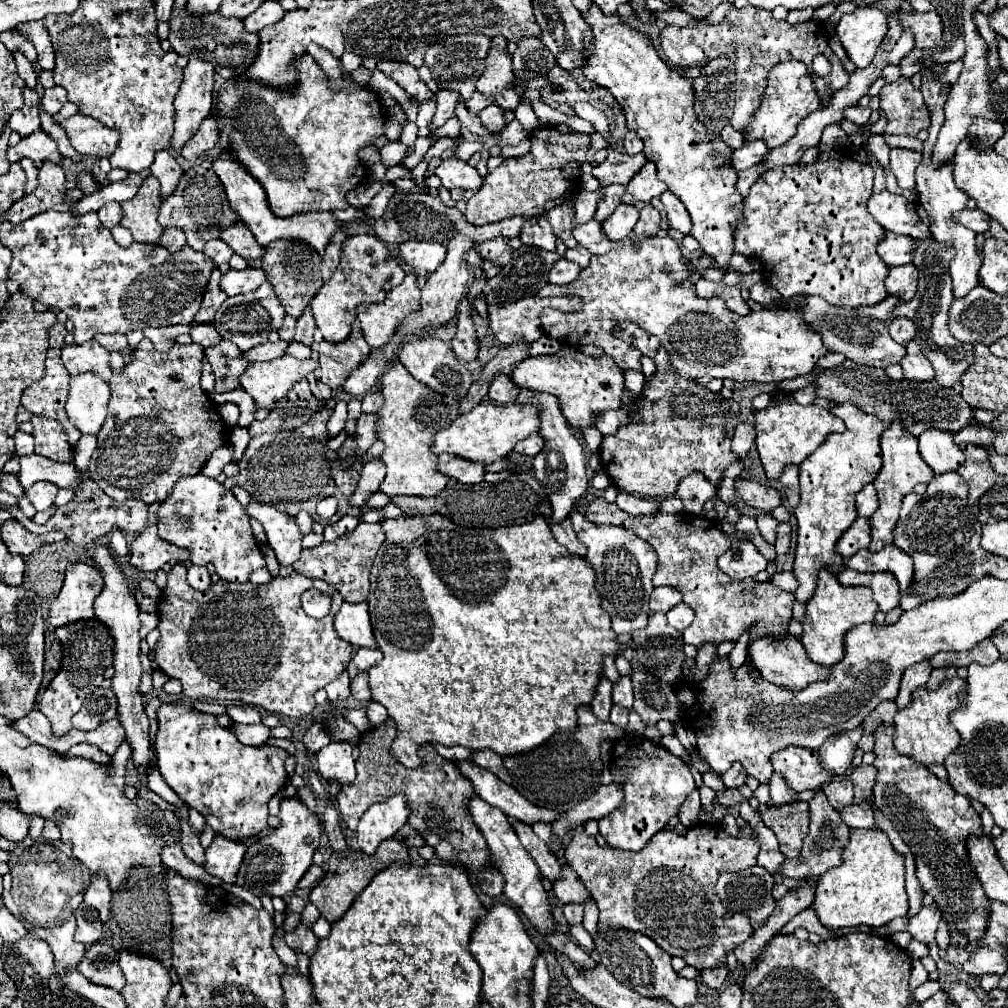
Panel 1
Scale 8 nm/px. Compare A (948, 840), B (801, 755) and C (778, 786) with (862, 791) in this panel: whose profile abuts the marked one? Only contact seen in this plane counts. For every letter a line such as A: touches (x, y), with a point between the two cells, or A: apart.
A: touches (874, 780)
B: apart
C: apart

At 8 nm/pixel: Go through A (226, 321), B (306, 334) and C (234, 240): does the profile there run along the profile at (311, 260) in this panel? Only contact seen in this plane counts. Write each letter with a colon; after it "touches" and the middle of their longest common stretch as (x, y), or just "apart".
A: touches (276, 295)
B: touches (302, 312)
C: touches (259, 257)

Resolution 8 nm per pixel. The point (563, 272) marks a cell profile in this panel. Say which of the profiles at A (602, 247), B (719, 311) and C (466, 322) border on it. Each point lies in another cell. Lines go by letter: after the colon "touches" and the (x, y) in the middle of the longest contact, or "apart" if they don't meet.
A: apart
B: touches (568, 282)
C: apart

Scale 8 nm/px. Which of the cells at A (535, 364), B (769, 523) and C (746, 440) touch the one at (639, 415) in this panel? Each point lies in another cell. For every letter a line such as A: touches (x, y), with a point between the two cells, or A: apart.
A: touches (620, 397)
B: apart
C: touches (731, 449)

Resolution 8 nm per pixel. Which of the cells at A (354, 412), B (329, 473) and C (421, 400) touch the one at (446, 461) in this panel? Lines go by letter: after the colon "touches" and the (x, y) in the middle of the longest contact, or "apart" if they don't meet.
A: apart
B: apart
C: touches (439, 471)

